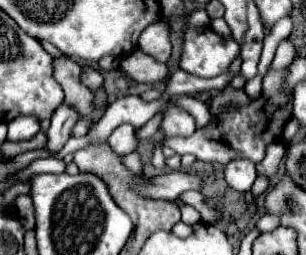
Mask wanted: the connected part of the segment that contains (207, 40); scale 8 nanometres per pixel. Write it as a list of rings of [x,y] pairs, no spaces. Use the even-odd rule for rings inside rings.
[[[189,28],[185,32],[183,56],[179,66],[201,78],[225,74],[239,56],[239,44],[231,36],[219,36],[213,28]]]

